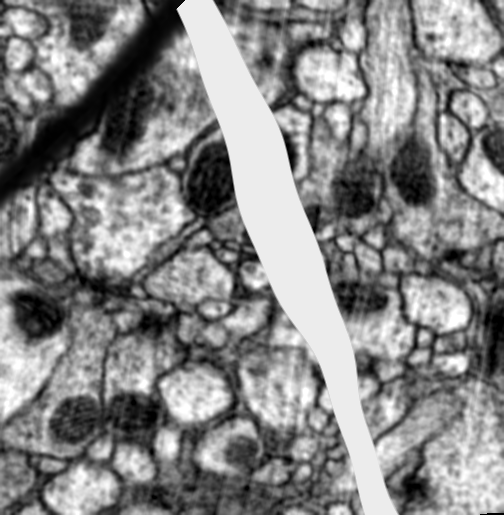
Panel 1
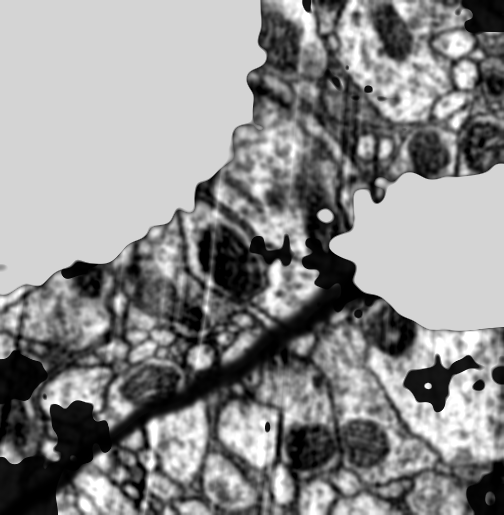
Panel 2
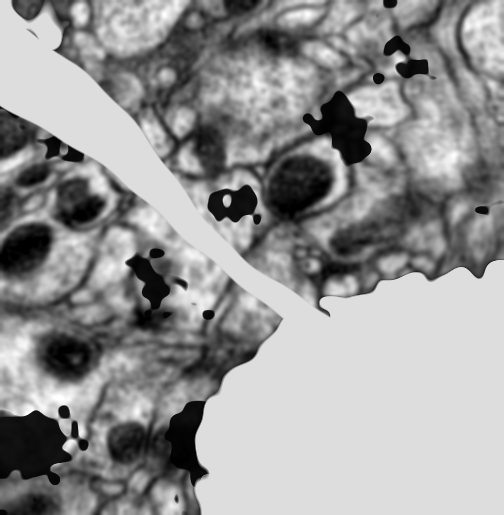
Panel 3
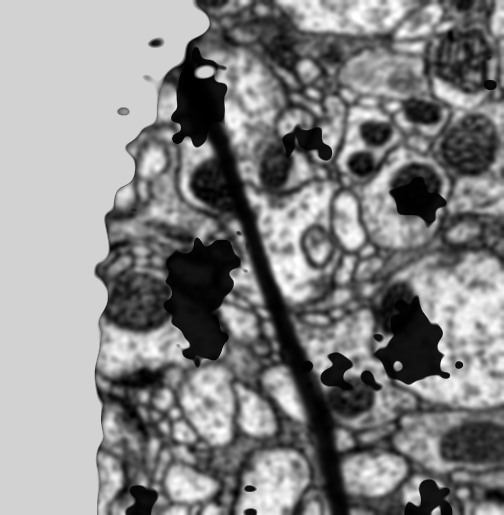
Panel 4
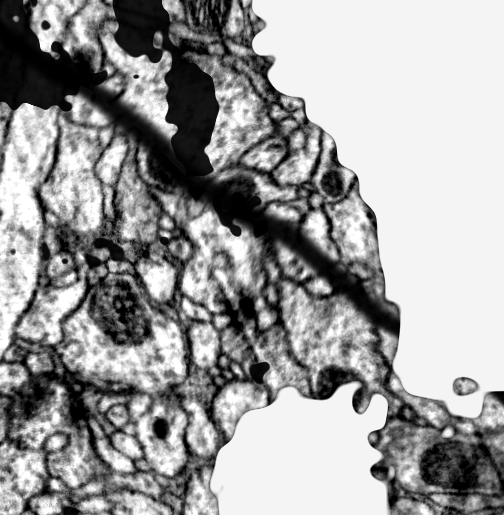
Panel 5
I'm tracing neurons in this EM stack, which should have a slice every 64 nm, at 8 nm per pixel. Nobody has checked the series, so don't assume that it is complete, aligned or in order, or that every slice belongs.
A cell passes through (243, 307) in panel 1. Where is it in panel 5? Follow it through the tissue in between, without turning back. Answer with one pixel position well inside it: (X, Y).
(204, 342)

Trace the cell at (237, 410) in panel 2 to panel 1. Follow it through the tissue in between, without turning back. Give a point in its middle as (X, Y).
(195, 392)

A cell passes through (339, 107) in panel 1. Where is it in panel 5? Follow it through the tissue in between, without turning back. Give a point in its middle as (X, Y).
(110, 166)

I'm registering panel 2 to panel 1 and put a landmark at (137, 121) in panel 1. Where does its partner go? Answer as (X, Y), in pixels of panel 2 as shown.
(305, 215)

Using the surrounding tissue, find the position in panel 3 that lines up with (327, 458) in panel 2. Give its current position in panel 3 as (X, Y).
(159, 454)

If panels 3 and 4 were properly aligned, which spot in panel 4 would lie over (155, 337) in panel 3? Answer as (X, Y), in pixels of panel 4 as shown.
(321, 303)

